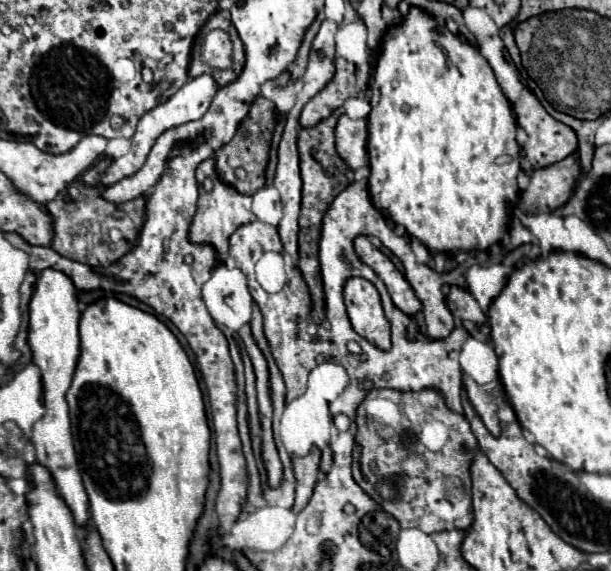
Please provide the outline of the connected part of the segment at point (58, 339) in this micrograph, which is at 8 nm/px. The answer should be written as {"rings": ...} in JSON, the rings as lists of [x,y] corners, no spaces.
{"rings":[[[45,268],[39,272],[33,296],[29,302],[29,332],[27,332],[27,344],[31,348],[31,362],[41,372],[43,382],[43,408],[45,414],[39,422],[33,426],[31,442],[35,446],[37,462],[47,466],[53,474],[53,480],[57,484],[59,496],[67,502],[75,516],[77,526],[85,526],[89,522],[89,498],[83,488],[79,468],[77,468],[77,456],[73,448],[73,436],[71,436],[71,422],[69,422],[69,408],[65,402],[65,394],[71,386],[73,372],[81,354],[81,342],[79,342],[79,300],[77,300],[77,288],[73,286],[73,280],[53,268]]]}

